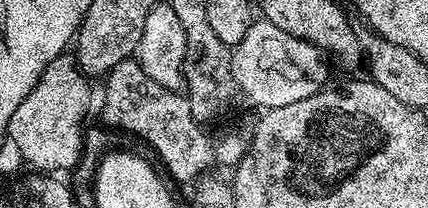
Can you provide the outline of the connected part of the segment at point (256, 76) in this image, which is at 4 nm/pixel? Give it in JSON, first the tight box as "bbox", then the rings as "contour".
{"bbox":[231,20,327,111],"contour":[[[266,20],[252,21],[245,40],[241,40],[231,51],[231,67],[242,97],[263,106],[264,111],[285,108],[296,100],[313,96],[326,87],[327,66],[318,46],[309,44],[297,36],[289,36],[277,28],[277,24]]]}

